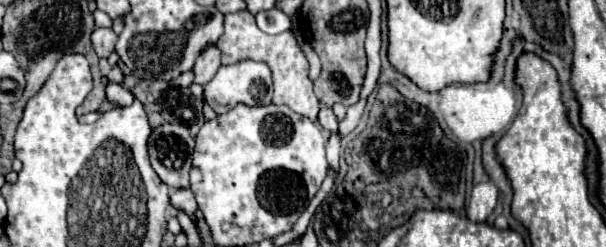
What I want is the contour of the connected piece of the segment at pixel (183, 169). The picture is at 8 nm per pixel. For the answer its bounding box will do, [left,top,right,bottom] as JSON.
[148,123,194,189]

